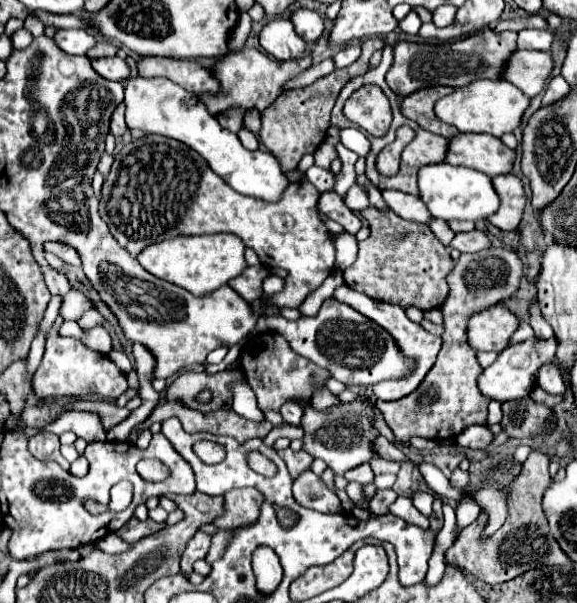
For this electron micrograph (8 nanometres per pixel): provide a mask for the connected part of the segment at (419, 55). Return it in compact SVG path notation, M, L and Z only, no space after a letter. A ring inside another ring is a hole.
M483 28L463 40L445 42L445 44L415 44L399 40L393 48L395 60L386 73L387 84L401 96L407 96L425 86L463 86L477 78L497 78L499 68L503 68L503 60L517 50L517 32L495 32L491 28Z

